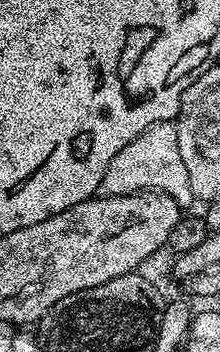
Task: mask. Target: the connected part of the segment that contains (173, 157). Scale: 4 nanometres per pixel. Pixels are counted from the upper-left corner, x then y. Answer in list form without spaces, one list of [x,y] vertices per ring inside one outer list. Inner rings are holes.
[[[158,122],[144,130],[121,152],[111,158],[102,181],[99,182],[97,196],[124,196],[139,191],[160,191],[169,195],[182,209],[194,203],[195,195],[189,187],[186,165],[179,152],[178,133],[173,122]]]

